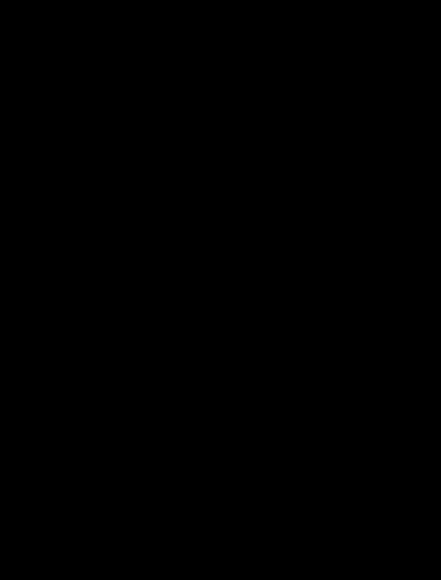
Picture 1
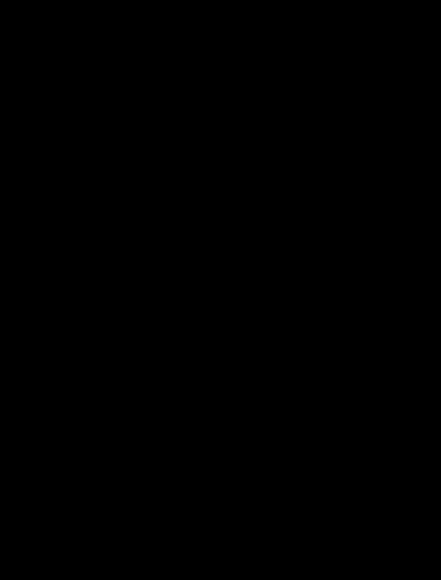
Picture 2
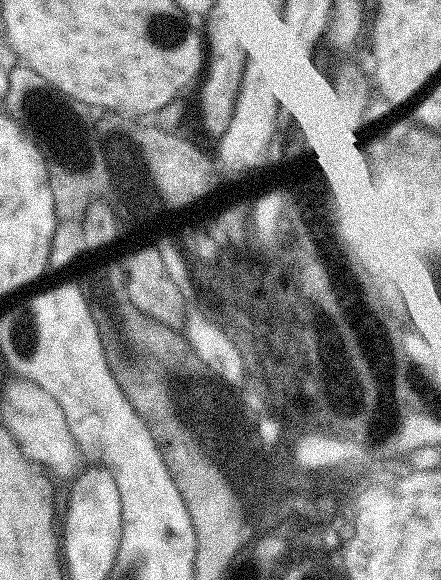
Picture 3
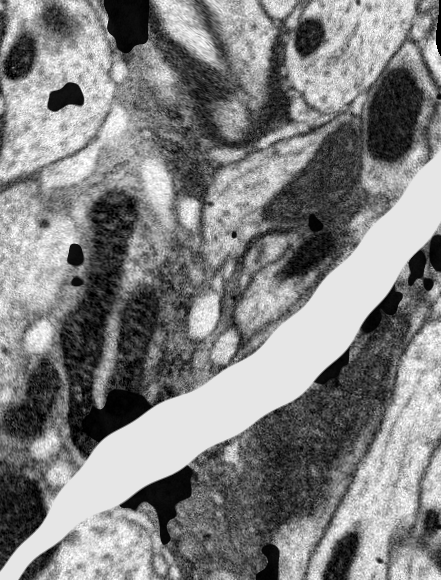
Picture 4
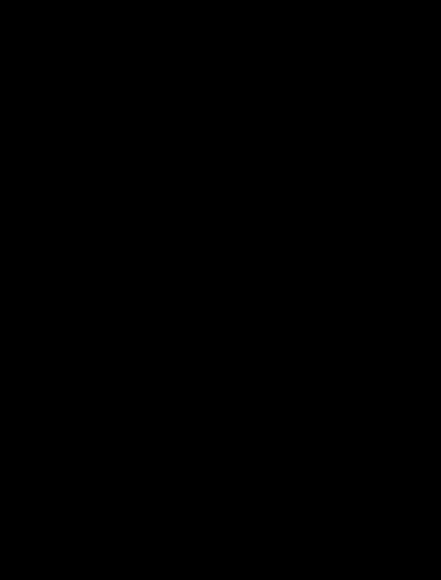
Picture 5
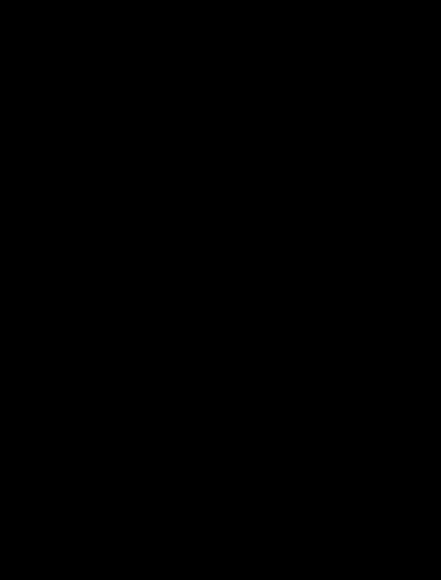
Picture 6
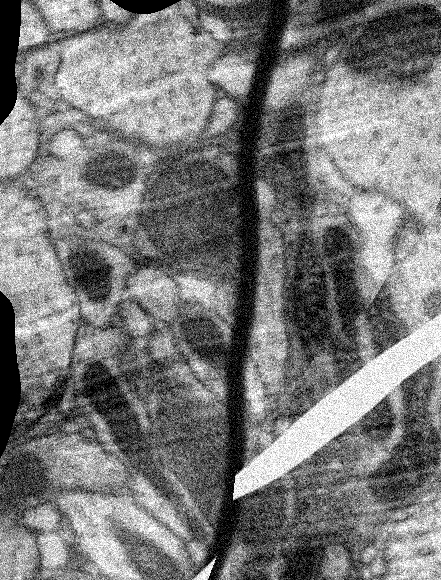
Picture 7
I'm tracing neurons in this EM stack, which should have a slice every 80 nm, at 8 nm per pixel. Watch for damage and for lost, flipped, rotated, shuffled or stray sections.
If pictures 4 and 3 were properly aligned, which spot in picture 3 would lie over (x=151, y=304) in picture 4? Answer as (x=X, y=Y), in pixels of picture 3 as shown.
(x=307, y=295)

